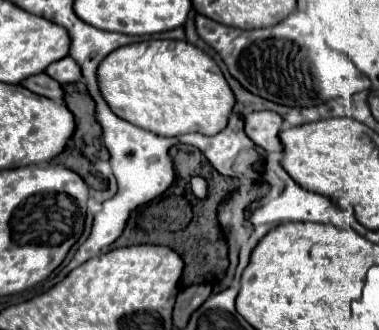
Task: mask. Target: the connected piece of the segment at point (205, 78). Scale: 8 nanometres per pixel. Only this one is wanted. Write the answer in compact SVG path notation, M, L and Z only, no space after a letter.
M145 40L121 46L99 64L97 84L113 114L159 136L187 132L213 136L225 128L235 104L213 58L185 40Z

